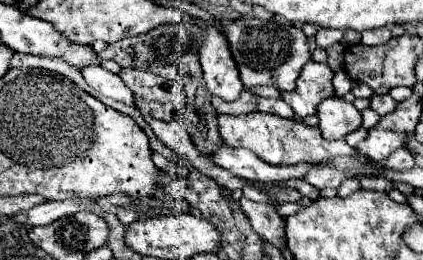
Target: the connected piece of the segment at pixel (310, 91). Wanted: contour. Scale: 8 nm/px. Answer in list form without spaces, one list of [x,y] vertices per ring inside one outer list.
[[[308,61],[298,77],[298,87],[294,91],[282,93],[282,99],[296,111],[296,117],[302,119],[312,115],[324,99],[334,97],[332,77],[334,73],[326,63]]]

